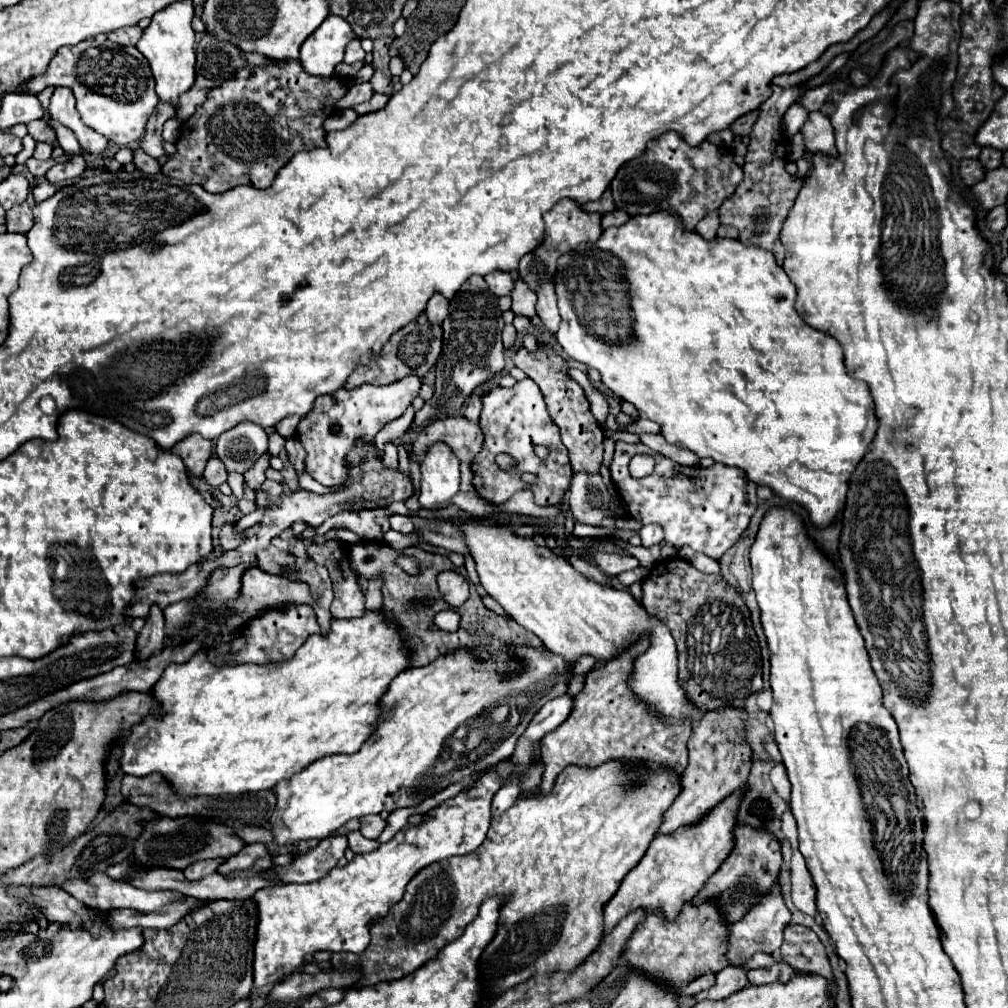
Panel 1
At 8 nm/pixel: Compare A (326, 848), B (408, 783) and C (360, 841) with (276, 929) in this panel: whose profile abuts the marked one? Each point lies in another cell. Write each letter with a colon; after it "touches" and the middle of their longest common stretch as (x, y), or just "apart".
A: touches (313, 881)
B: touches (495, 764)
C: touches (368, 852)

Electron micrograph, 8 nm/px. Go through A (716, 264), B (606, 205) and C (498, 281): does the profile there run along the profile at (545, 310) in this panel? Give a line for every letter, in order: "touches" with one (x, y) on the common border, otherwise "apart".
A: touches (557, 308)
B: apart
C: apart

